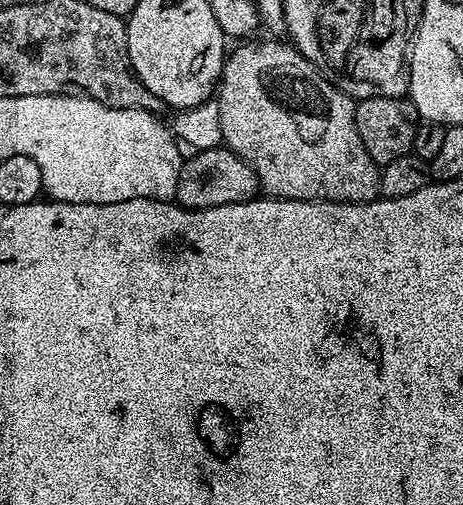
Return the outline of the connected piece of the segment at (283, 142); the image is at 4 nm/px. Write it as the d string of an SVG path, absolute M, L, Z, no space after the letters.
M271 39L268 43L255 43L244 51L235 51L226 56L221 82L217 88L217 102L219 104L219 124L223 129L223 143L235 154L246 159L255 174L259 177L262 190L268 196L277 199L305 199L308 201L322 201L324 203L370 203L381 195L381 171L369 157L361 137L357 133L355 124L355 103L350 95L338 91L334 85L327 80L318 67L308 61L290 42L278 43Z

